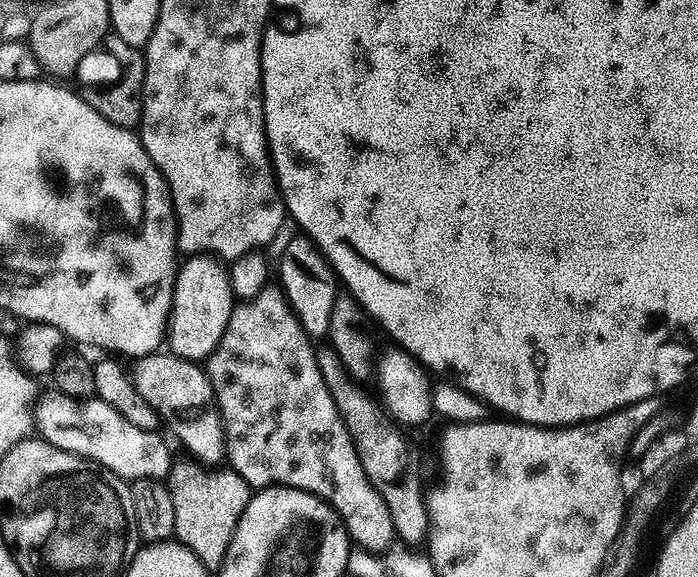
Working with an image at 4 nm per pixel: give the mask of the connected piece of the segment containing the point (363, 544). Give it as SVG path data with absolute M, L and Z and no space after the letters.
M266 287L260 291L255 299L237 303L233 307L230 322L226 326L218 346L206 361L206 371L216 394L220 413L224 418L227 463L232 463L229 464L231 471L236 472L253 489L283 486L312 492L327 502L340 515L340 521L343 522L344 528L348 532L349 541L355 547L365 548L367 552L383 554L393 547L394 541L397 539L394 522L390 522L390 510L386 510L386 502L382 502L382 494L378 494L378 490L374 490L370 478L366 478L366 470L362 470L362 462L358 462L358 450L338 414L338 406L334 406L334 398L330 398L330 390L326 390L326 382L322 382L322 370L318 370L318 362L316 361L317 349L312 348L312 344L314 344L313 339L302 330L294 310L288 305L288 300L279 287Z

